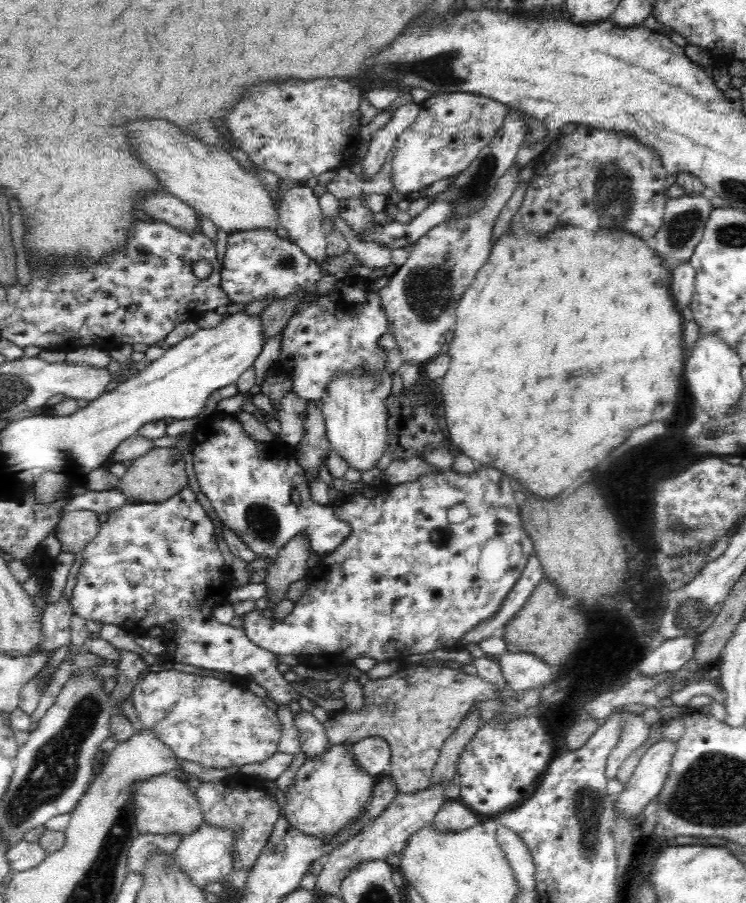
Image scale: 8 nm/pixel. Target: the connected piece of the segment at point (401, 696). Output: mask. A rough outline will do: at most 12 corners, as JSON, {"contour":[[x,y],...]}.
{"contour":[[442,666],[363,685],[364,710],[323,724],[332,744],[380,737],[404,794],[431,784],[468,709],[500,698]]}

